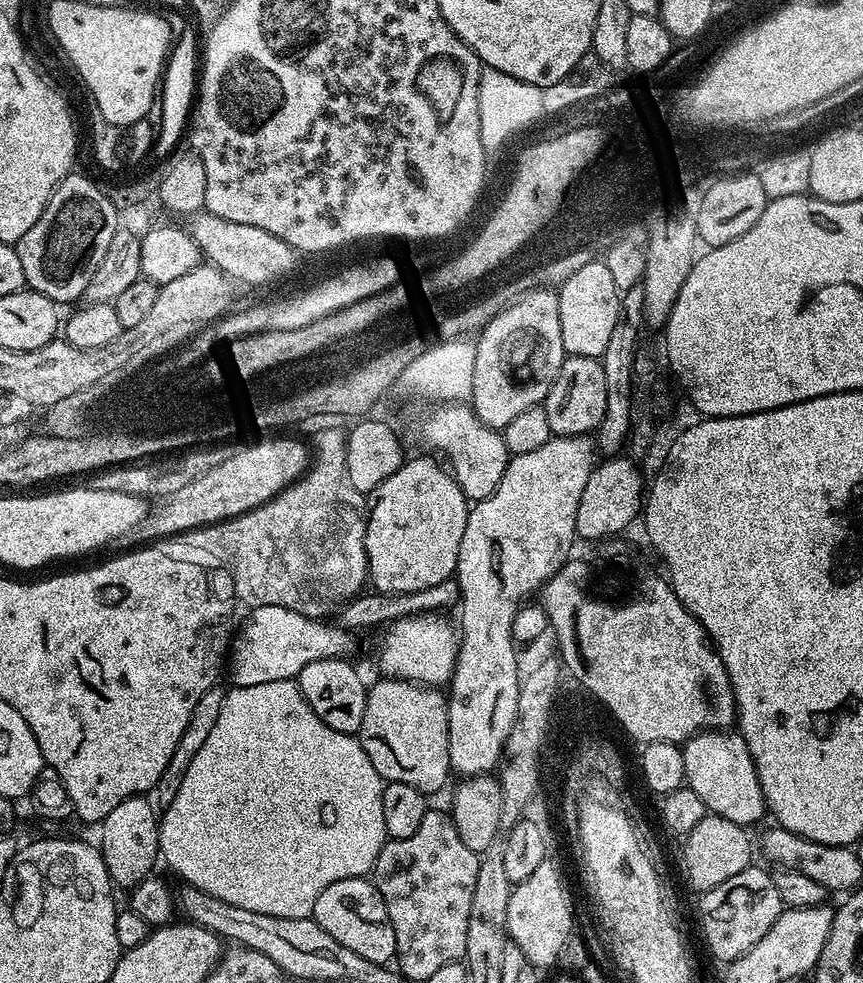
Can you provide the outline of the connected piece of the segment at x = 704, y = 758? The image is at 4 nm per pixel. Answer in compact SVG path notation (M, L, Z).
M705 730L691 736L682 745L684 784L698 798L702 798L709 813L730 818L730 822L753 826L766 816L766 805L762 786L758 782L758 770L754 758L746 746L744 737L733 736L724 730Z

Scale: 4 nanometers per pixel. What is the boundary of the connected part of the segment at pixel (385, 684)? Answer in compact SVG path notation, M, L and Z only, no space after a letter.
M380 678L376 685L368 688L366 714L362 714L362 726L358 733L366 758L374 762L374 770L386 782L406 782L425 794L433 794L452 772L448 753L448 702L445 693L436 686L413 684L410 680Z

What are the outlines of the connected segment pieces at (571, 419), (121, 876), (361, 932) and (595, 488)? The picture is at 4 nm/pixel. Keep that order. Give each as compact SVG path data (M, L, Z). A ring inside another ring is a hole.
M565 355L562 370L558 370L558 378L554 378L554 386L550 386L550 394L546 394L542 407L546 410L553 436L595 433L606 414L606 370L602 370L599 359Z
M147 795L131 796L126 802L118 802L110 814L100 821L98 847L106 862L113 885L117 889L131 890L138 882L145 880L158 864L160 851L160 822L158 812L152 809L153 801Z
M355 876L326 886L318 894L318 902L314 902L311 918L331 938L369 962L387 965L396 955L394 922L390 922L386 902L371 879Z
M604 458L593 467L586 486L582 489L582 498L578 502L576 515L576 535L583 540L602 540L606 536L616 536L623 528L637 523L646 499L646 480L628 460Z

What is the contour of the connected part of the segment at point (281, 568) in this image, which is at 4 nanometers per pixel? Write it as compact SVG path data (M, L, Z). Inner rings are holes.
M344 428L323 430L310 436L310 467L300 479L293 482L289 488L268 500L262 506L254 510L244 512L240 516L235 516L233 520L221 520L219 524L209 524L202 528L194 528L191 532L179 532L176 536L167 537L163 541L162 550L174 562L194 562L198 566L209 570L222 568L232 577L236 587L236 599L241 605L248 604L249 609L256 607L278 606L286 610L296 611L300 615L308 616L312 620L323 621L325 618L335 617L340 609L347 606L355 596L361 595L366 588L368 575L368 559L366 558L366 500L361 493L352 489L346 474L346 442L348 437Z

